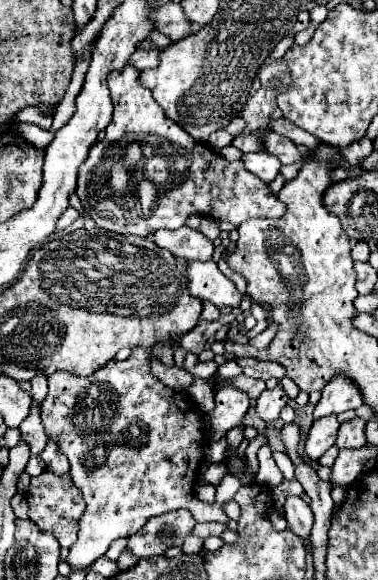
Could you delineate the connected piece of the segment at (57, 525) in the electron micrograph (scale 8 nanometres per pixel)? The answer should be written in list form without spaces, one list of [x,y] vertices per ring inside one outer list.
[[[42,471],[42,475],[30,479],[30,487],[26,491],[26,501],[28,501],[28,517],[42,529],[50,531],[60,547],[68,549],[76,541],[78,533],[78,519],[82,517],[84,501],[82,493],[78,493],[78,487],[72,485],[70,475],[56,475],[52,471]]]

